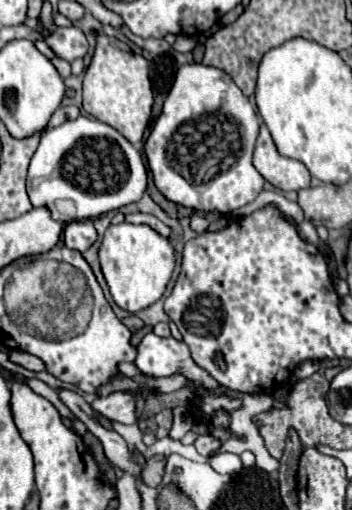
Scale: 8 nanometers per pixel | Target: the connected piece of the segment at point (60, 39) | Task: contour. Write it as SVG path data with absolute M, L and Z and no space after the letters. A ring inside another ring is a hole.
M76 26L54 30L52 34L46 36L46 44L56 52L58 58L64 58L68 62L84 58L84 54L88 52L88 40L84 32Z

